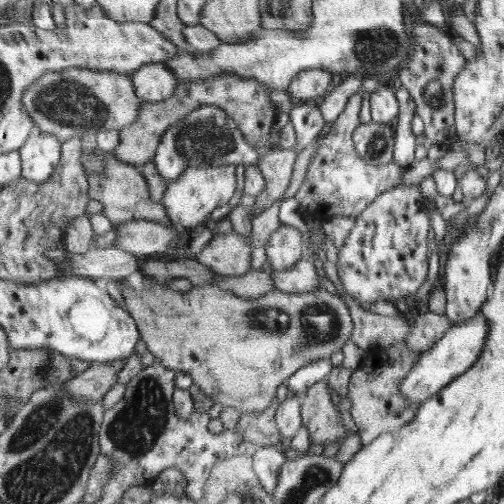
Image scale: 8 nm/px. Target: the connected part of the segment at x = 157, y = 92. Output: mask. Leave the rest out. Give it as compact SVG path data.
M165 62L142 67L133 77L139 97L145 103L162 103L176 94L181 86L177 74Z

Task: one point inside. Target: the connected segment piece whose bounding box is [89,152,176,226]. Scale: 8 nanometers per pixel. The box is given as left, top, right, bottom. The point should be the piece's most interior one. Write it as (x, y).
(123, 188)

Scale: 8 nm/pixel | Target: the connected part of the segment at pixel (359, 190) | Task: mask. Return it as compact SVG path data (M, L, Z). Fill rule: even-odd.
M358 93L352 100L348 109L342 113L340 119L327 137L319 145L317 154L309 165L306 179L295 197L303 204L304 209L316 218L320 216L334 217L337 214L359 217L383 192L402 184L404 167L390 161L385 165L373 165L358 152L355 144L355 135L358 127L362 125L362 94Z

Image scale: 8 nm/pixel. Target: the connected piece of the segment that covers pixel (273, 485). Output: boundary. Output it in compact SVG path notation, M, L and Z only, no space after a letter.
M277 446L263 447L254 456L254 470L270 494L278 489L280 474L286 462L282 449Z

